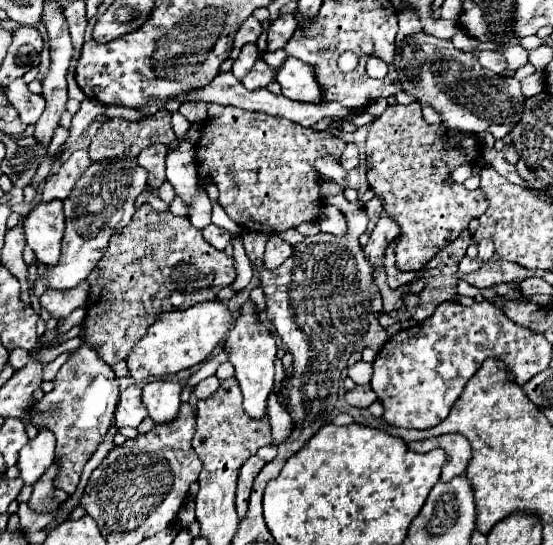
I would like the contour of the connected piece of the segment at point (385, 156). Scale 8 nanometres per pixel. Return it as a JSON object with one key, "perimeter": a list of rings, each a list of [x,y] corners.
{"perimeter":[[[418,102],[408,106],[404,104],[390,104],[382,116],[378,116],[368,132],[366,138],[366,158],[368,158],[368,184],[372,186],[374,194],[382,196],[386,212],[400,224],[402,240],[396,248],[396,266],[402,272],[420,270],[446,242],[454,240],[462,230],[468,228],[472,218],[484,214],[488,202],[480,190],[466,190],[462,184],[446,184],[454,166],[460,164],[474,164],[480,156],[480,142],[476,134],[456,132],[452,128],[440,126],[438,130],[430,128],[424,118]]]}

